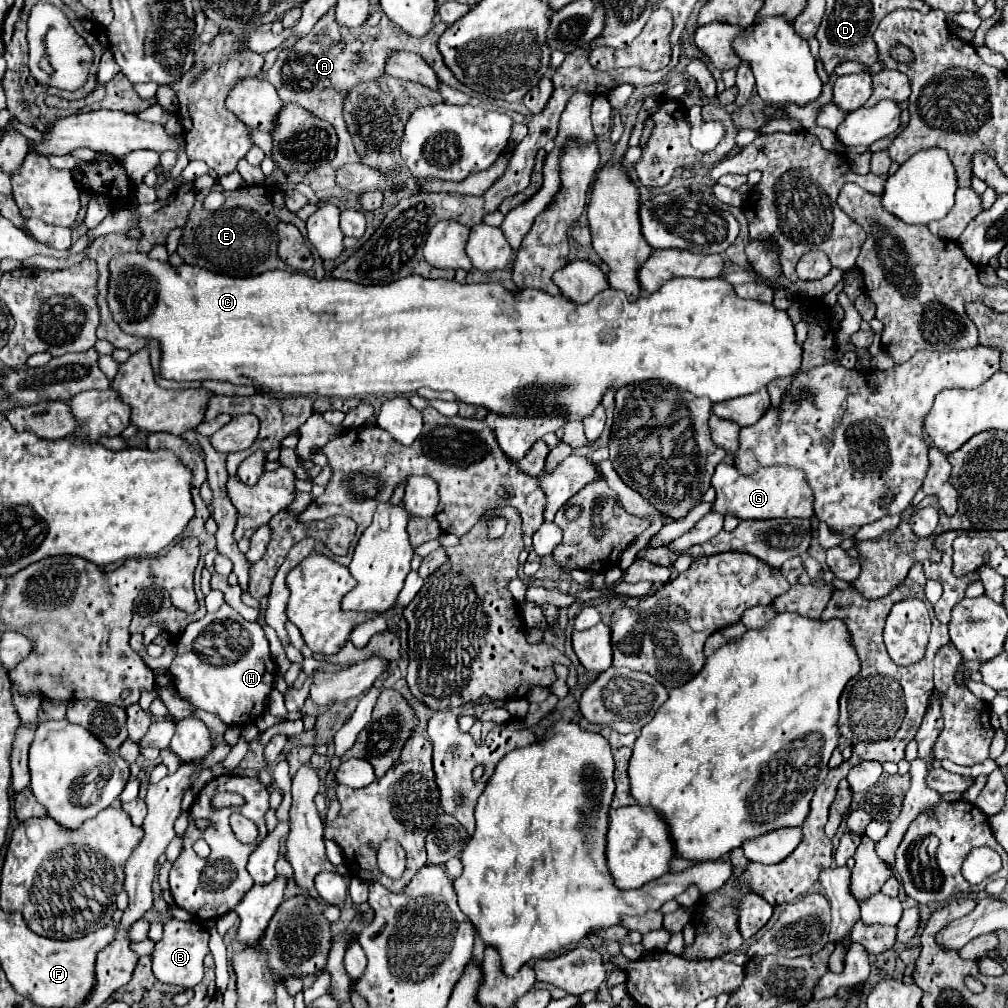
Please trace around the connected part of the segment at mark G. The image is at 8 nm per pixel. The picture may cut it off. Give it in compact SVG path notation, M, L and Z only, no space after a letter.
M721 462L715 468L711 486L715 488L715 500L711 512L733 514L739 520L769 520L769 518L811 518L813 494L805 480L805 474L797 468L761 468L751 476L743 476L733 464Z

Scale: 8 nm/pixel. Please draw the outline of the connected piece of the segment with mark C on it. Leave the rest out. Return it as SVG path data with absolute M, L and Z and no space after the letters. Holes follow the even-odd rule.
M121 252L109 260L109 288L107 288L107 304L113 320L125 334L157 340L161 350L159 374L167 380L219 380L235 386L255 386L269 392L279 392L285 396L301 396L301 394L319 394L319 396L337 396L337 398L353 398L363 394L411 394L419 388L431 388L437 392L449 390L457 396L457 400L473 406L483 406L493 414L505 416L523 416L523 414L555 414L565 410L569 418L587 418L601 404L605 390L619 390L623 386L643 382L643 380L667 380L671 386L683 388L693 396L707 396L711 402L725 402L737 396L745 396L757 392L767 386L773 378L789 376L801 366L801 346L795 342L793 322L787 312L777 310L773 304L765 304L761 300L743 300L734 296L733 286L721 278L701 280L697 278L677 277L667 280L659 292L643 294L639 300L629 302L625 292L607 288L599 292L593 300L585 304L573 304L567 296L547 294L537 288L525 290L507 290L501 284L485 282L485 284L459 284L455 280L431 280L423 276L407 276L397 282L385 286L361 286L349 280L323 278L315 280L301 272L285 272L271 270L257 276L247 278L231 278L225 274L213 274L205 268L197 268L191 264L171 266L169 262L153 260L145 252ZM697 296L705 296L705 300L697 300Z

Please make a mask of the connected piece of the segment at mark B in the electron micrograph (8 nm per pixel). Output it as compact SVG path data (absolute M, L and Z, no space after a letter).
M167 920L163 924L163 938L155 944L155 950L151 954L153 958L153 974L157 980L163 984L173 984L173 986L183 986L183 988L193 988L203 980L203 958L209 952L209 932L205 928L191 930L191 920Z

